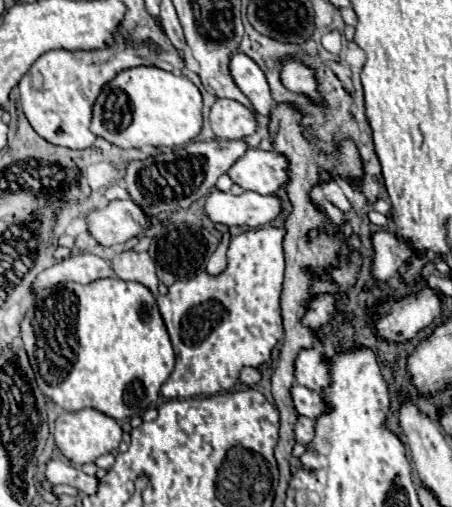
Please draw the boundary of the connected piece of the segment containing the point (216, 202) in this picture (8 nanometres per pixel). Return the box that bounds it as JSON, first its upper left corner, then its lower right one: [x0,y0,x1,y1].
[204,191,280,227]

